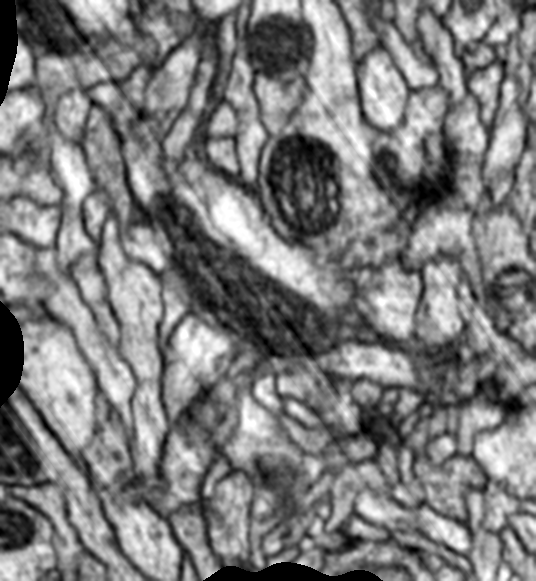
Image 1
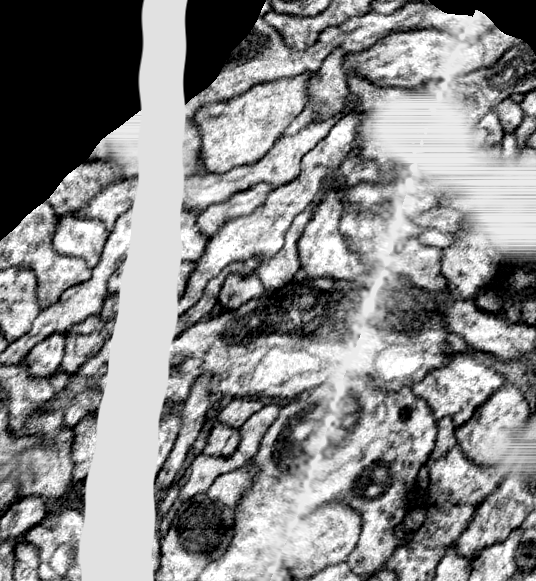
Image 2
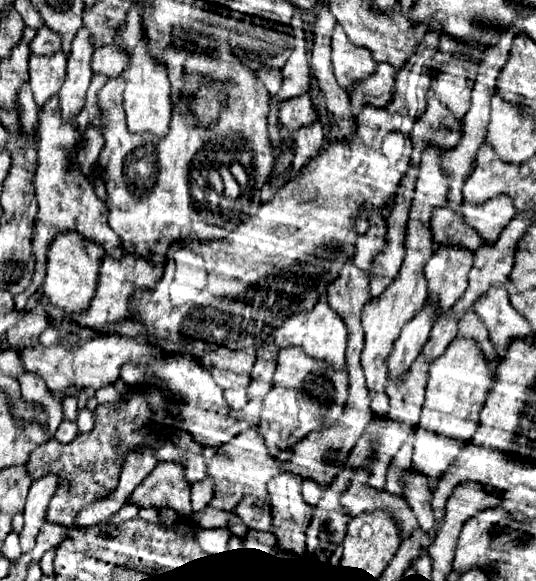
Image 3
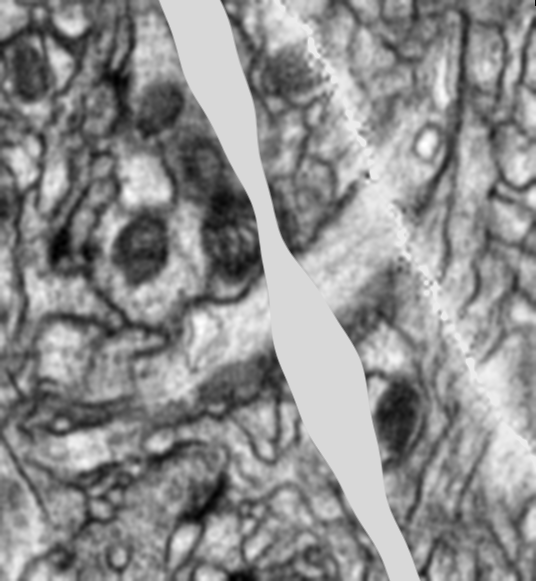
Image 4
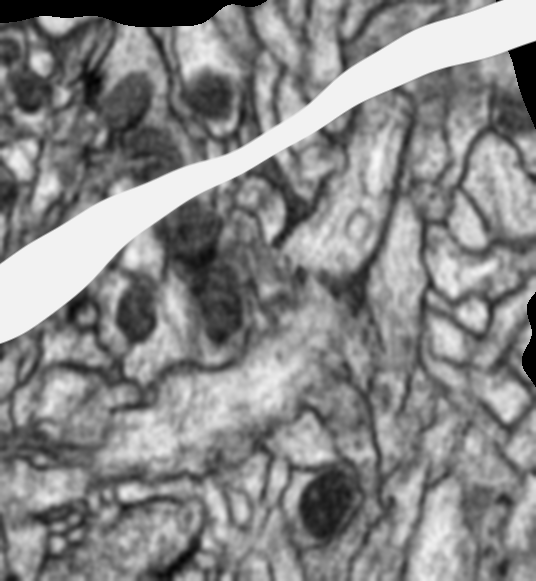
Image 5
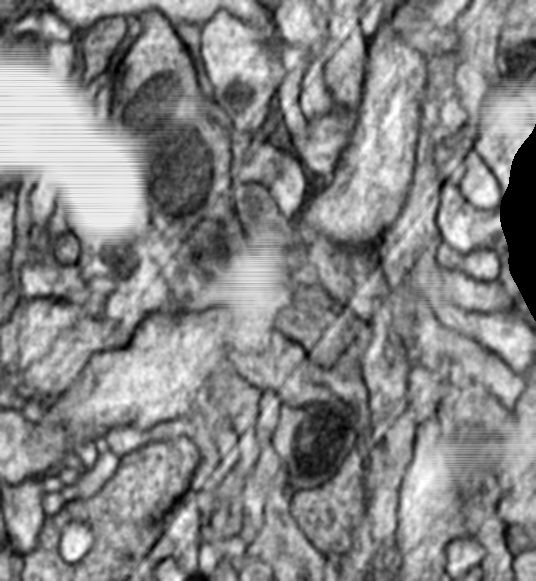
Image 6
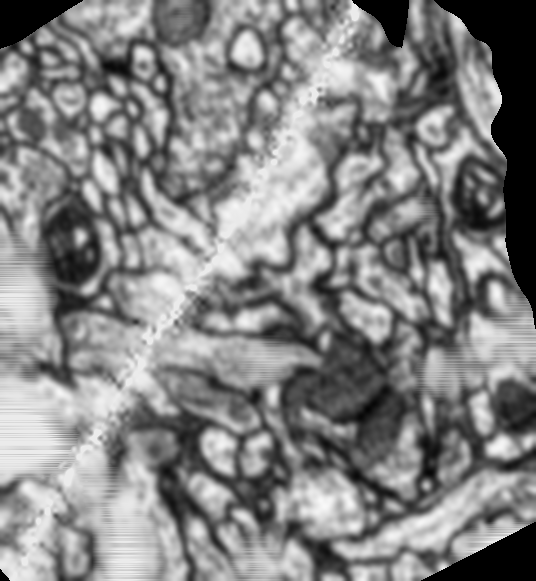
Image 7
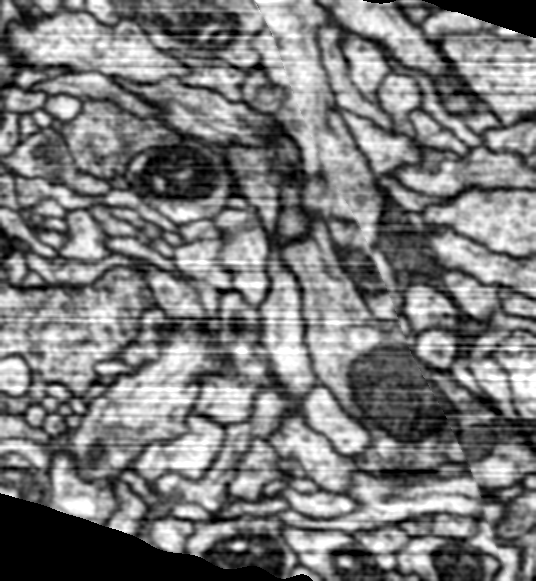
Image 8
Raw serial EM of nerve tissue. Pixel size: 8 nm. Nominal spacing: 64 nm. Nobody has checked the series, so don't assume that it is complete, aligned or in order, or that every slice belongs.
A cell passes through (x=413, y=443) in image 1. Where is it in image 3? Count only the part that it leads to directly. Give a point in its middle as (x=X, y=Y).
(x=85, y=421)

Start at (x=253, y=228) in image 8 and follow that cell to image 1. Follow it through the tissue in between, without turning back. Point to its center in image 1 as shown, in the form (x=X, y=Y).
(x=196, y=354)

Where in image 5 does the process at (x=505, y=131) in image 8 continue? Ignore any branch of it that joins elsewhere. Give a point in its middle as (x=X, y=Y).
(x=431, y=197)

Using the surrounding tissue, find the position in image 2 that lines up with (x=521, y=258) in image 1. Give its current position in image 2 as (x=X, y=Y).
(x=530, y=498)

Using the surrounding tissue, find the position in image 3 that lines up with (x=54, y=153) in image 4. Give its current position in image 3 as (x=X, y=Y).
(x=74, y=69)

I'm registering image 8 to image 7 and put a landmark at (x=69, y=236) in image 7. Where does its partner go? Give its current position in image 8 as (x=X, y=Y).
(x=166, y=172)

